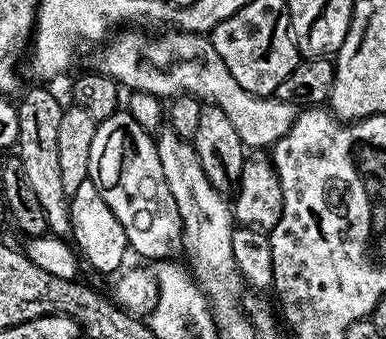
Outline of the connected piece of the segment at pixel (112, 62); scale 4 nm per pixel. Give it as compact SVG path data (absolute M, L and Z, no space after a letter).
M126 31L118 36L115 34L101 48L103 51L98 59L97 70L123 88L147 91L149 95L156 95L163 101L183 93L193 95L195 99L209 101L213 106L224 109L224 113L235 126L236 133L240 133L240 141L246 149L273 148L278 139L284 137L288 129L292 129L300 114L299 107L273 97L253 95L245 91L236 77L228 73L228 65L220 61L220 53L216 53L214 43L209 37L197 31L163 31L166 32L155 39L149 39L142 31Z

